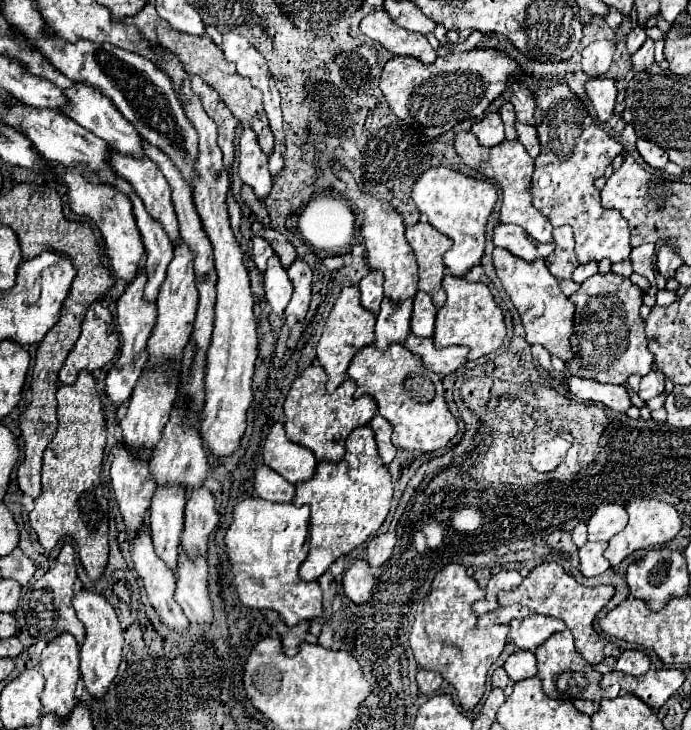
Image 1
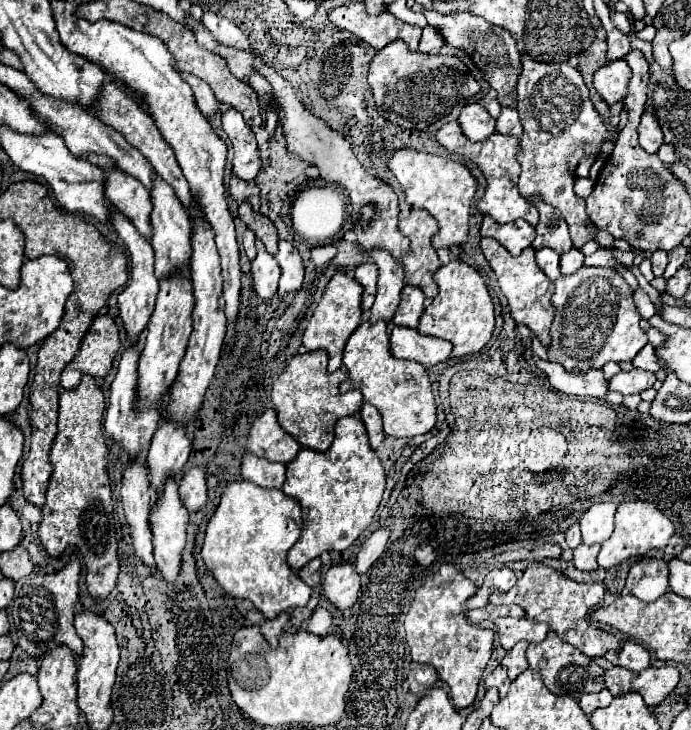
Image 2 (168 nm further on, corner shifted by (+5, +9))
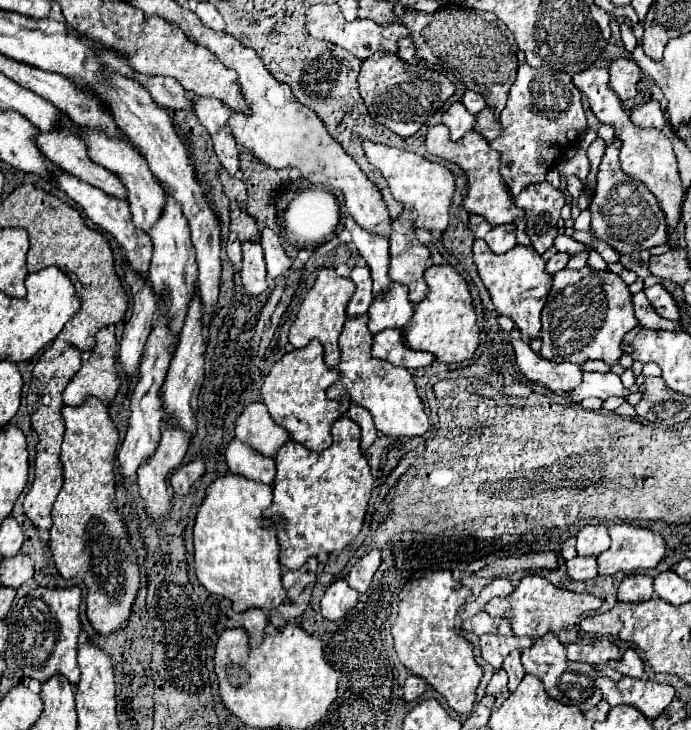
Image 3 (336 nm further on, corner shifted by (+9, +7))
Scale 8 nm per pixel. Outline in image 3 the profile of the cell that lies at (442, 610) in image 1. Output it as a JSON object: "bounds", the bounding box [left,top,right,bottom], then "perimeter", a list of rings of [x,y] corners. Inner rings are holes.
{"bounds":[392,570,482,714],"perimeter":[[[436,570],[412,582],[410,594],[400,602],[396,624],[392,626],[398,660],[412,672],[434,686],[458,714],[470,714],[474,708],[476,686],[482,668],[476,662],[472,644],[456,632],[456,616],[466,604],[470,588],[456,582],[450,570]]]}

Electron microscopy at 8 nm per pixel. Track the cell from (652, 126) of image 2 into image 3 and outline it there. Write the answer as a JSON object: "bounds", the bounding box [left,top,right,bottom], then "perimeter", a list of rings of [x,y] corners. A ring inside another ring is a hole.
{"bounds":[630,100,666,130],"perimeter":[[[654,100],[634,108],[630,114],[630,120],[640,128],[656,128],[656,130],[662,130],[666,124],[666,118],[662,116],[660,104]]]}

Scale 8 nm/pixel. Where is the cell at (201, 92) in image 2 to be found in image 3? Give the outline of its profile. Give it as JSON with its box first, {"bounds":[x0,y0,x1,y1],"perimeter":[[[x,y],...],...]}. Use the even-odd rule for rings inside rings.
{"bounds":[144,76,192,110],"perimeter":[[[152,76],[144,80],[144,88],[150,92],[154,102],[170,110],[190,110],[192,94],[174,78]]]}

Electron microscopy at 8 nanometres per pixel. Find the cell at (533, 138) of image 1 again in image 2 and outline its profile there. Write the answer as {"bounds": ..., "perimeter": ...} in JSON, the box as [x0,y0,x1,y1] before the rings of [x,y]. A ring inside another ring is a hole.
{"bounds":[496,106,522,136],"perimeter":[[[502,106],[500,116],[496,118],[496,132],[500,134],[508,134],[508,136],[522,136],[522,124],[518,120],[518,112],[516,108],[506,108]]]}

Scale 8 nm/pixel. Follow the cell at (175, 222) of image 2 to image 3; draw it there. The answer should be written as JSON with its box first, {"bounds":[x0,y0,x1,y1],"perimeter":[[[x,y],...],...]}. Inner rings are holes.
{"bounds":[82,128,166,234],"perimeter":[[[82,128],[82,136],[84,136],[84,144],[88,146],[88,156],[94,162],[98,162],[100,166],[104,166],[106,170],[118,174],[120,180],[126,184],[134,224],[148,234],[152,230],[154,222],[158,222],[158,218],[162,214],[162,206],[166,206],[166,192],[162,190],[158,178],[150,172],[146,160],[130,146],[130,142],[120,142],[120,140],[108,138],[104,132],[94,132],[88,128]]]}

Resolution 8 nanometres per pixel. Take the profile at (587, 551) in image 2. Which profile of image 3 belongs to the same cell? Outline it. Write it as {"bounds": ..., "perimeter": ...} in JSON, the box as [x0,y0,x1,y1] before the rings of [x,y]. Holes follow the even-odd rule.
{"bounds":[566,556,598,580],"perimeter":[[[576,556],[576,558],[568,560],[566,566],[568,566],[568,574],[570,574],[574,580],[592,580],[594,576],[598,576],[596,558]]]}

